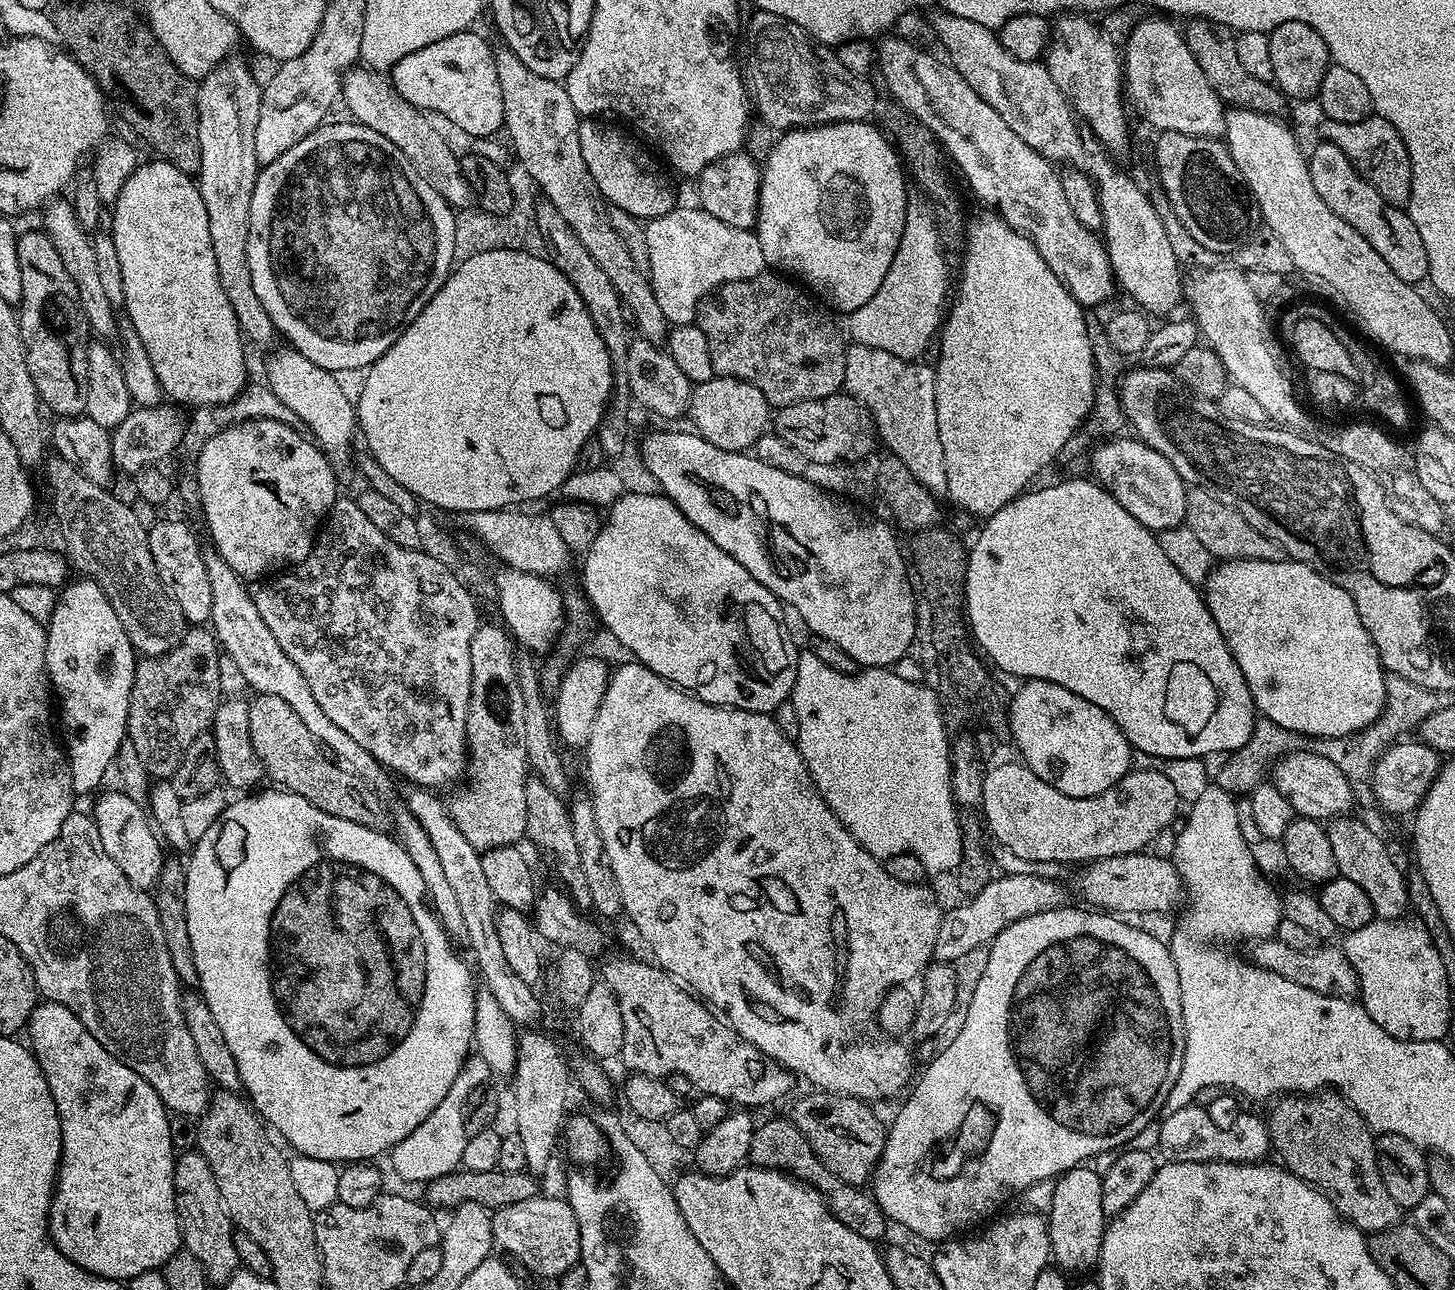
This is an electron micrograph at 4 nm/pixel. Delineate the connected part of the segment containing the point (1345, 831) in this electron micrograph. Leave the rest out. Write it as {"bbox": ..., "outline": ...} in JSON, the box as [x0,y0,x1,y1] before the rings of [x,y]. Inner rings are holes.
{"bbox":[1326,814,1409,920],"outline":[[[1352,814],[1337,816],[1326,824],[1330,847],[1334,850],[1334,862],[1338,862],[1338,873],[1350,878],[1350,882],[1362,886],[1366,898],[1370,898],[1370,906],[1374,906],[1377,917],[1386,920],[1403,917],[1409,907],[1405,869],[1402,870],[1396,865],[1396,860],[1388,853],[1383,838],[1370,825],[1363,824],[1354,817]]]}

